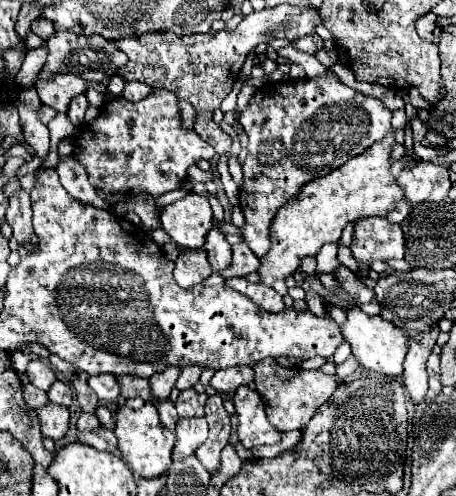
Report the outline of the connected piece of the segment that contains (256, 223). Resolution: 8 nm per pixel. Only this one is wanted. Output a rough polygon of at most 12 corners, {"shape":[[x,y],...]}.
{"shape":[[333,72],[257,88],[241,236],[269,224],[305,182],[391,130],[391,112]]}

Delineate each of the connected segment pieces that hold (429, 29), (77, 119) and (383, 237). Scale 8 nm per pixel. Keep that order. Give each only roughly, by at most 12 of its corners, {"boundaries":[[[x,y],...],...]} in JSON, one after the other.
{"boundaries":[[[431,12],[417,20],[417,34],[433,40],[435,18]],[[75,96],[69,104],[67,116],[75,126],[83,124],[89,102]],[[387,218],[355,224],[359,264],[401,260],[405,236]]]}

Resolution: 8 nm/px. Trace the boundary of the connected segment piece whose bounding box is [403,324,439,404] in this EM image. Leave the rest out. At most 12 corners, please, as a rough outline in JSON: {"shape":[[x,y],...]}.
{"shape":[[439,328],[409,340],[403,384],[413,404],[427,394],[425,360],[433,350]]}

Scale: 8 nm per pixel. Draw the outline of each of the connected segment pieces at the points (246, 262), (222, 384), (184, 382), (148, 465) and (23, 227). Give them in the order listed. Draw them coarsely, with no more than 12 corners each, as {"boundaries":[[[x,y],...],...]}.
{"boundaries":[[[245,242],[233,246],[233,262],[221,275],[241,278],[257,272],[259,258]],[[251,366],[221,368],[211,386],[233,394],[253,382]],[[185,366],[175,388],[187,390],[199,380],[201,366]],[[141,398],[117,412],[115,436],[137,476],[159,478],[175,434]],[[25,190],[9,198],[7,224],[23,246],[33,236],[31,200]]]}

